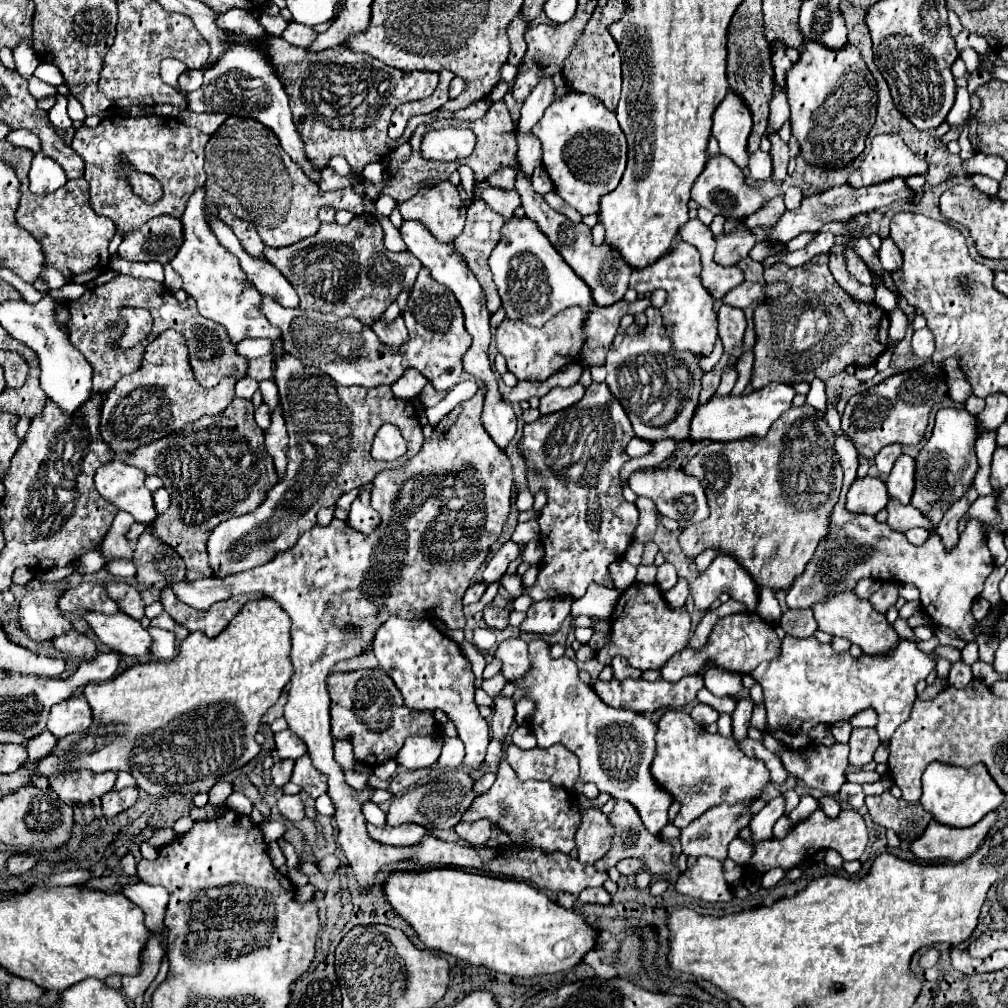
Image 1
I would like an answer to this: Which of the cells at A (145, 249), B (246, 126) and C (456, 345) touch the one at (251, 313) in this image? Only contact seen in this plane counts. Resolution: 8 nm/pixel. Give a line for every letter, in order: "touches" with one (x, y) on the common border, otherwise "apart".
A: touches (183, 240)
B: touches (204, 199)
C: touches (272, 324)

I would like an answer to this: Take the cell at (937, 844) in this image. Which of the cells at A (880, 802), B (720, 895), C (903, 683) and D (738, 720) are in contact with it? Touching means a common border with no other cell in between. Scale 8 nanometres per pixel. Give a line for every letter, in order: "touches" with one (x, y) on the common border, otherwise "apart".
A: touches (921, 834)
B: apart
C: apart
D: apart

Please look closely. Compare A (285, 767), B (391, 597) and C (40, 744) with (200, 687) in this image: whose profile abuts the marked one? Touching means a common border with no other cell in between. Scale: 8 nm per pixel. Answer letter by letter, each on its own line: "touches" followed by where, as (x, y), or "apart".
A: apart
B: touches (290, 632)
C: touches (51, 752)

